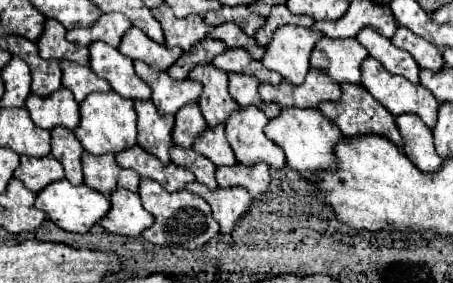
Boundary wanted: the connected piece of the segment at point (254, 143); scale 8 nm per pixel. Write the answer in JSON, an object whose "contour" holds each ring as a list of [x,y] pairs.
{"contour":[[[250,106],[238,110],[226,122],[226,136],[236,154],[236,160],[244,166],[254,166],[258,162],[268,164],[270,168],[282,170],[286,166],[286,156],[272,140],[266,138],[264,126],[268,118],[262,110]]]}

